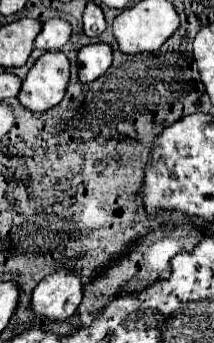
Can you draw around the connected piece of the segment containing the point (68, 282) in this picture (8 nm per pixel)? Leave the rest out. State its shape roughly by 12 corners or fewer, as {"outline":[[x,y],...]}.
{"outline":[[52,274],[32,292],[40,320],[68,320],[82,300],[76,274]]}

